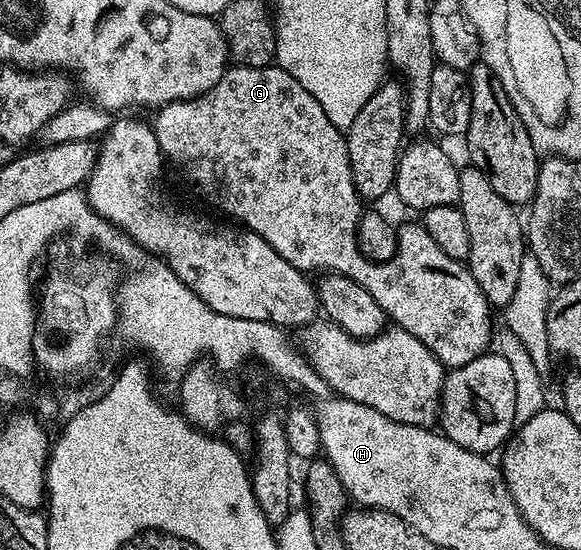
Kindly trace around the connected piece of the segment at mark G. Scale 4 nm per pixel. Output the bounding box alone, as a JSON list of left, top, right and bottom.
[155,66,494,370]

